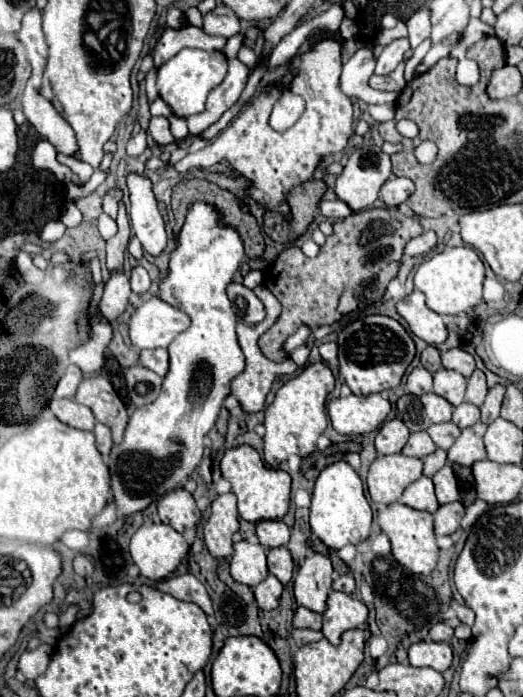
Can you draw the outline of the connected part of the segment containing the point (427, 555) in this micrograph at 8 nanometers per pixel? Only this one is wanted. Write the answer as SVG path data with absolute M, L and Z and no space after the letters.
M395 502L395 504L385 506L377 514L377 522L379 522L381 530L387 534L391 548L393 548L393 556L399 564L403 564L405 568L409 568L415 574L431 574L433 572L433 568L437 564L439 548L437 548L437 540L433 534L433 516L429 512L421 512L411 506L401 504L401 502Z

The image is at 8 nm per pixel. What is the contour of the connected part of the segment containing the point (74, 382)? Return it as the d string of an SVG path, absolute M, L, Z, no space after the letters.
M69 366L67 372L63 374L63 378L59 380L57 384L57 396L59 398L73 398L75 396L75 390L79 386L79 382L83 380L83 372L79 366Z

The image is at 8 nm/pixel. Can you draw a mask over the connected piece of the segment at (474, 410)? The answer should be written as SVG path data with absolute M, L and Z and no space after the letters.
M463 402L459 406L455 406L453 410L453 424L457 424L459 428L469 428L475 422L479 422L479 408L471 402Z

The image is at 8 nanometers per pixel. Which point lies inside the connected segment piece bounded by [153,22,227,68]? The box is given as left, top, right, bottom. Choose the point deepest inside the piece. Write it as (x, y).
(186, 36)

